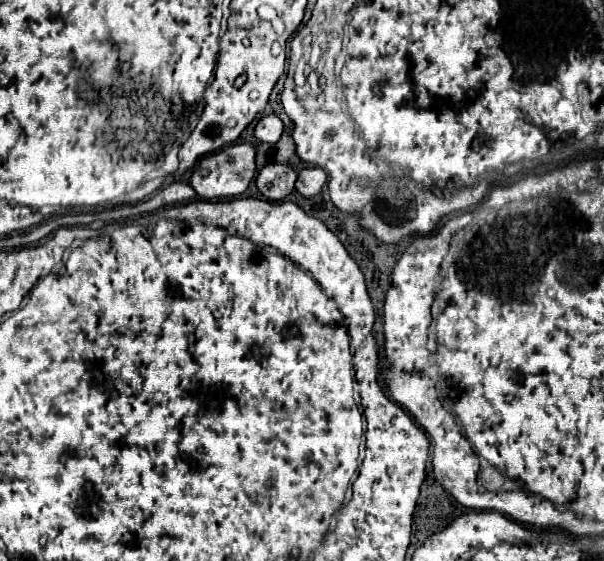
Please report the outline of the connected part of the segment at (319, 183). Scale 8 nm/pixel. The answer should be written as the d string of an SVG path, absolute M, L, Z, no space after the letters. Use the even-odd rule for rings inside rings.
M307 167L307 169L303 169L299 173L295 189L303 197L313 197L313 195L317 195L323 189L325 181L327 181L327 173L321 167Z

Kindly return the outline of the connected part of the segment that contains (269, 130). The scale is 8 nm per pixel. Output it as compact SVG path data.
M277 115L263 117L255 127L255 137L263 143L277 143L283 133L283 121Z

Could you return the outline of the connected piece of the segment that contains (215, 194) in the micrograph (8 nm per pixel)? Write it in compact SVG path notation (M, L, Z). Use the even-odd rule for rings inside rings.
M235 143L205 155L193 169L191 187L197 191L199 199L231 199L249 187L257 172L256 148L249 143Z

